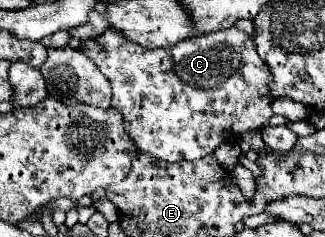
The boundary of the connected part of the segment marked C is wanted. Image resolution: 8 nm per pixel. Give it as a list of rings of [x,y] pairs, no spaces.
[[[236,26],[232,28],[226,28],[222,32],[212,32],[210,36],[198,36],[198,40],[182,40],[178,42],[176,46],[172,48],[156,48],[156,50],[148,50],[148,48],[138,48],[136,44],[130,44],[128,40],[122,40],[122,36],[118,36],[118,32],[110,32],[106,30],[104,34],[96,36],[96,38],[88,38],[88,40],[82,40],[80,44],[80,52],[86,54],[88,58],[92,58],[96,62],[96,66],[100,68],[100,72],[110,80],[110,86],[112,86],[112,108],[122,114],[124,118],[124,130],[128,132],[128,136],[132,138],[132,142],[136,144],[136,148],[140,152],[146,152],[158,160],[164,160],[164,162],[182,162],[182,160],[198,160],[202,156],[210,156],[222,142],[232,142],[234,138],[238,138],[242,132],[248,132],[248,130],[260,130],[260,128],[266,128],[268,126],[268,120],[274,116],[272,108],[270,108],[270,102],[272,102],[272,96],[270,96],[270,70],[266,68],[266,64],[262,64],[260,56],[256,54],[256,48],[254,48],[254,40],[250,34],[238,30]]]

